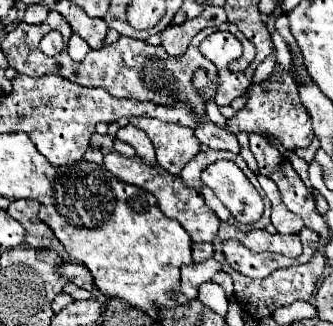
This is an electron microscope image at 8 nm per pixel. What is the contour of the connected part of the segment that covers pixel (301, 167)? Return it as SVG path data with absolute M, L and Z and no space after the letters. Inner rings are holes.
M287 151L287 153L285 153L285 157L287 157L289 161L291 161L291 165L293 165L293 169L295 169L297 173L299 173L299 177L303 179L303 183L305 183L305 185L307 185L307 187L311 189L311 183L309 183L309 177L307 177L307 161L303 161L303 159L299 159L299 157L297 157L297 155L293 153L293 151L291 151L291 153Z

